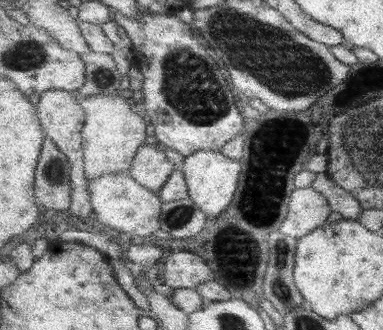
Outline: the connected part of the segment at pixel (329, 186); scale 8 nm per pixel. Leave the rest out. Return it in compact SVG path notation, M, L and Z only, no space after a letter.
M327 172L316 173L311 187L315 187L326 196L332 212L339 212L345 219L359 220L364 208L348 190L339 186Z

